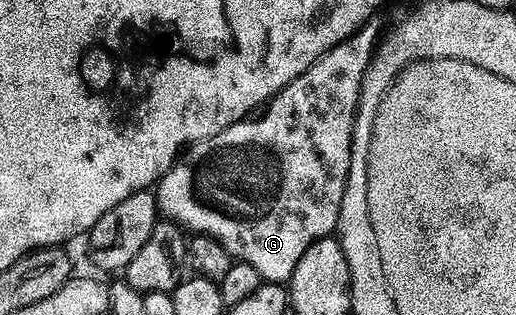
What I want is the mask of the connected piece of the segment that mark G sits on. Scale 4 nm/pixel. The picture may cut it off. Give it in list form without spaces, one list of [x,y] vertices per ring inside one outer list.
[[[370,24],[362,26],[351,38],[345,38],[343,42],[333,46],[331,50],[325,50],[303,74],[296,76],[296,80],[292,80],[270,99],[265,107],[265,110],[267,110],[263,118],[254,116],[249,120],[234,122],[216,136],[206,138],[202,142],[193,143],[181,155],[180,160],[171,166],[169,172],[163,178],[159,178],[156,183],[156,197],[161,217],[178,223],[179,226],[194,234],[207,234],[209,238],[216,239],[228,251],[231,259],[244,264],[252,264],[252,268],[256,268],[256,272],[260,272],[260,276],[266,282],[289,283],[296,264],[300,264],[300,256],[304,256],[304,252],[308,252],[308,248],[313,242],[321,238],[331,237],[338,229],[340,196],[344,196],[344,184],[348,180],[354,109],[358,107],[360,80],[364,74],[364,68],[369,64],[370,57],[374,54],[376,48],[376,37],[374,38],[372,27],[373,25]]]

